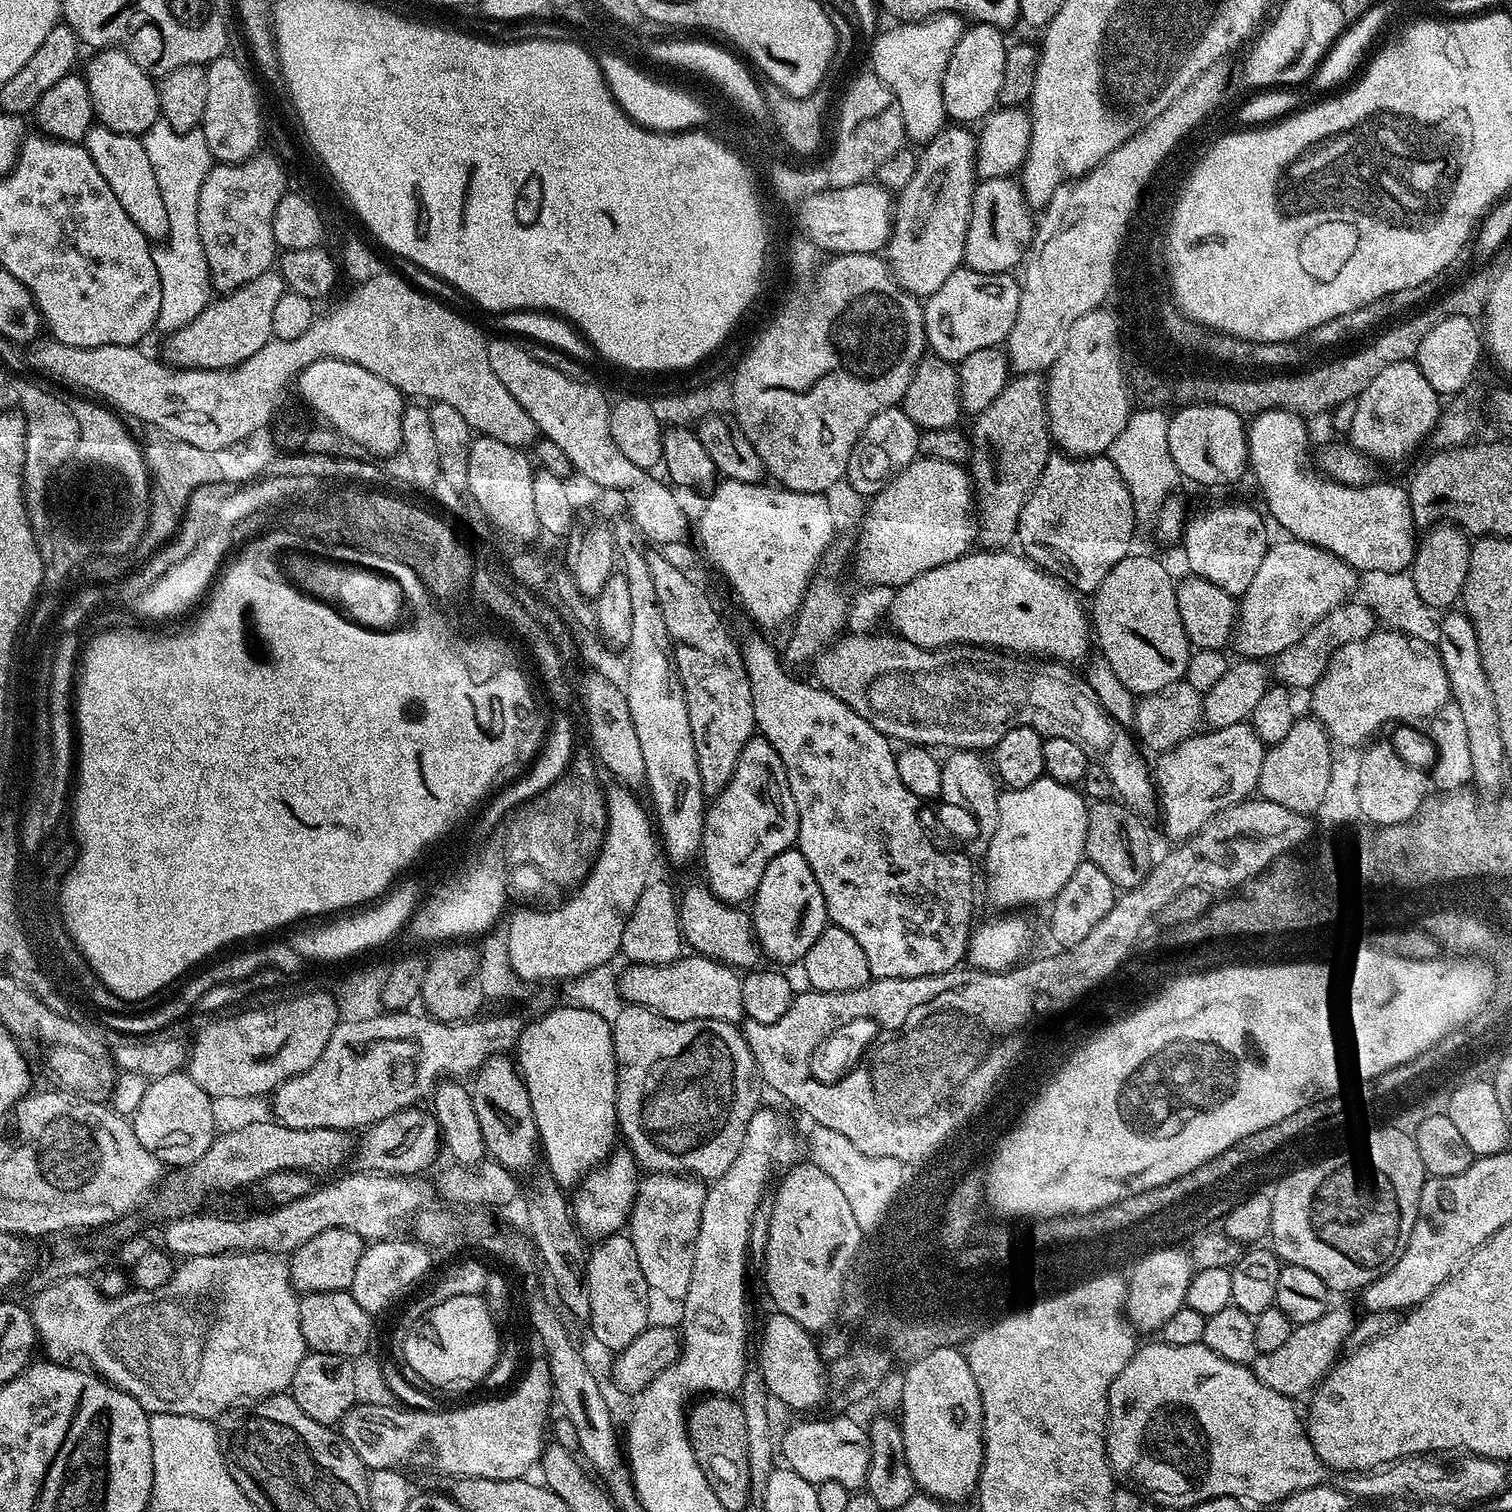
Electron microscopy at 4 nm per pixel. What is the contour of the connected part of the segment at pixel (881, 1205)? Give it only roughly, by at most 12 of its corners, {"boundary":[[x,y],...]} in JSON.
{"boundary":[[811,1123],[809,1163],[849,1200],[861,1233],[878,1230],[905,1165],[866,1155]]}

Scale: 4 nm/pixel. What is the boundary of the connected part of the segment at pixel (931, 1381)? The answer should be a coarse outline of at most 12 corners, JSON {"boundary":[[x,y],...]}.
{"boundary":[[959,1347],[903,1373],[898,1423],[923,1495],[961,1502],[984,1461],[978,1382]]}

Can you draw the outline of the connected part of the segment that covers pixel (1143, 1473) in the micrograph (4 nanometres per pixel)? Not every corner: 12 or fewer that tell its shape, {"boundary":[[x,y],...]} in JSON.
{"boundary":[[1203,1344],[1137,1347],[1108,1464],[1153,1504],[1327,1484],[1289,1397]]}

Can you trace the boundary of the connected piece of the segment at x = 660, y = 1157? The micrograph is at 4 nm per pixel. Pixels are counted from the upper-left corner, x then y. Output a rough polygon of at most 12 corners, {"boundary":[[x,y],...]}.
{"boundary":[[611,1021],[645,1173],[730,1170],[762,1104],[737,1025]]}

